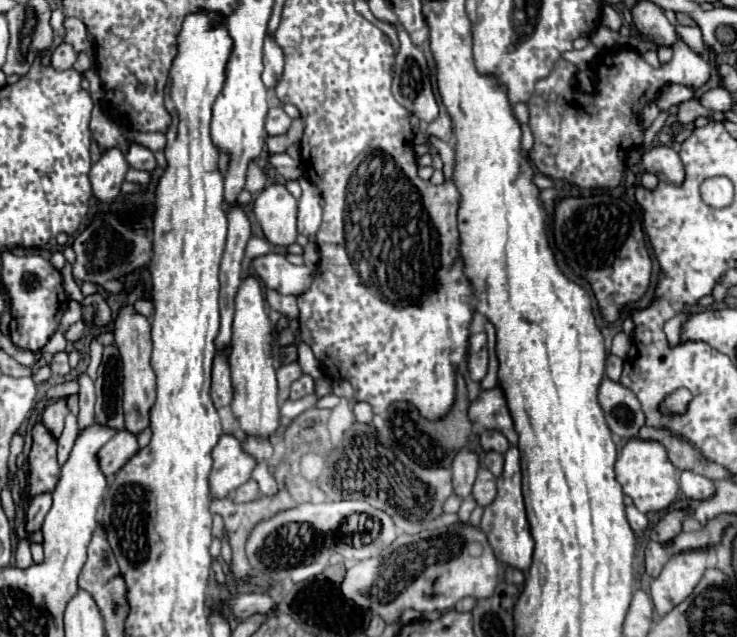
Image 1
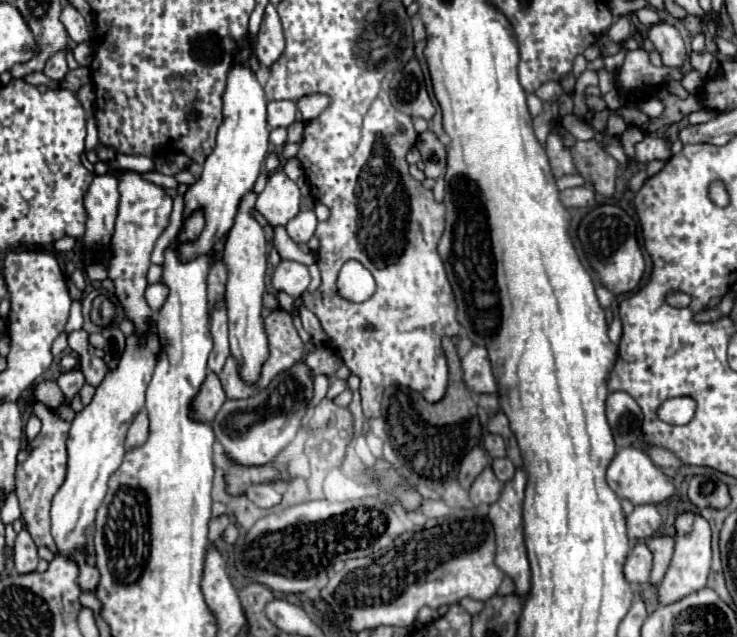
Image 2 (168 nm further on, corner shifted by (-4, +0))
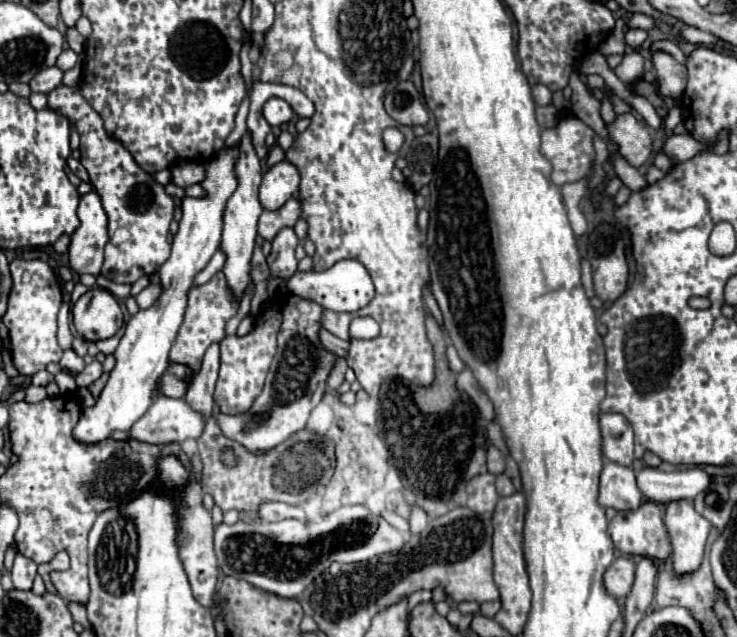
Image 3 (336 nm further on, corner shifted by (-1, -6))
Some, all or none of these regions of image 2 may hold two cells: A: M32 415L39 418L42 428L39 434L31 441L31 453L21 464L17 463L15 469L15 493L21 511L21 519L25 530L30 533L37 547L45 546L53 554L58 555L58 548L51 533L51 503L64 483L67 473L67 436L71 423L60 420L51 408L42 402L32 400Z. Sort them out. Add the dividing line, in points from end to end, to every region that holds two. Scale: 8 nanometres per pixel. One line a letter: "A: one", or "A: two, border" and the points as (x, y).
A: one

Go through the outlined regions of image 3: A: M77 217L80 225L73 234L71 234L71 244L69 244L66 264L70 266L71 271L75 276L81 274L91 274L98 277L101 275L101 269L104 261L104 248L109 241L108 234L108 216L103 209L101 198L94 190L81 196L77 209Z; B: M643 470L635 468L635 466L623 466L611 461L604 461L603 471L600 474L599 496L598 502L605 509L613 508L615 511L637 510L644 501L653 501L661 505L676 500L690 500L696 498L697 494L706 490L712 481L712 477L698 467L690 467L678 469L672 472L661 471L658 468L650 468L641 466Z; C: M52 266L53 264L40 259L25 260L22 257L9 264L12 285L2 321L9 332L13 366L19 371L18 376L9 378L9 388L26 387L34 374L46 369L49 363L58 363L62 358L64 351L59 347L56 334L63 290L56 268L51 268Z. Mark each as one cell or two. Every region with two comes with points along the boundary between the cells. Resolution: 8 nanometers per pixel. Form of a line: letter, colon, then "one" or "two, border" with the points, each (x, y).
A: one
B: two, border (637, 468), (635, 473), (636, 483), (645, 499)
C: one

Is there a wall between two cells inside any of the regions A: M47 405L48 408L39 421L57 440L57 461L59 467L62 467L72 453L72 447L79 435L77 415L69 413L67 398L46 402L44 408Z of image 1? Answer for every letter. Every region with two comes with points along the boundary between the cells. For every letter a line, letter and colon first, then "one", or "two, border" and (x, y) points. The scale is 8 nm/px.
A: two, border (69, 413), (64, 417), (63, 429), (57, 441)

